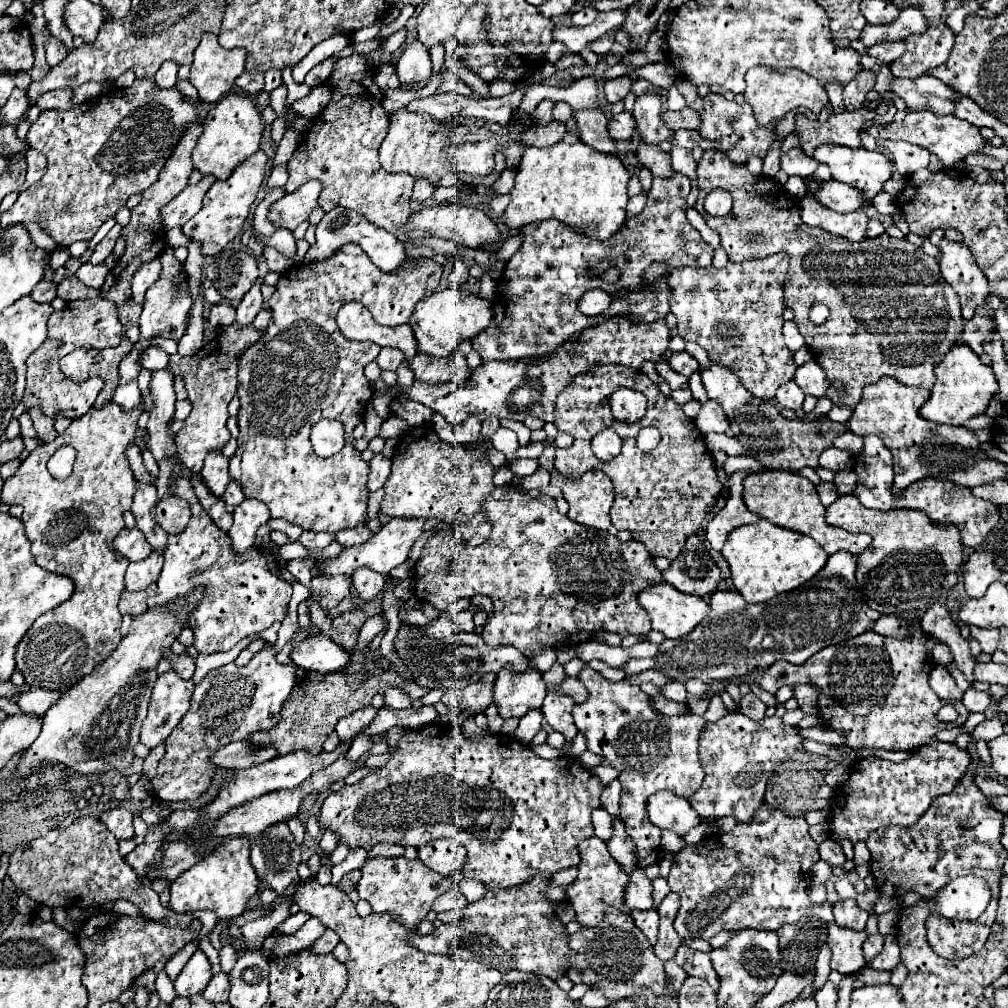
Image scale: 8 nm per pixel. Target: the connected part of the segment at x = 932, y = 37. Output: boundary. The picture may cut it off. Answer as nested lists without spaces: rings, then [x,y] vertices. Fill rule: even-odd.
[[[931,18],[929,30],[925,34],[913,34],[905,40],[907,50],[905,54],[891,64],[891,72],[901,78],[917,78],[927,74],[931,68],[945,64],[955,34],[953,30],[939,18]]]

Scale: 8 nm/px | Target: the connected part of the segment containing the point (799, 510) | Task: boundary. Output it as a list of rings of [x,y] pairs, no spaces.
[[[769,470],[755,472],[743,480],[743,486],[745,486],[743,500],[751,512],[759,514],[761,518],[767,518],[769,522],[773,522],[777,526],[811,536],[827,554],[847,550],[847,552],[859,556],[873,540],[869,534],[851,534],[837,526],[829,526],[825,522],[825,506],[819,502],[819,494],[817,494],[815,486],[811,484],[811,480],[807,480],[799,474],[769,472]]]

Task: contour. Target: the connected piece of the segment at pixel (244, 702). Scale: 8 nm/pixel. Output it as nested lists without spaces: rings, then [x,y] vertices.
[[[267,644],[263,650],[259,650],[249,660],[249,664],[245,668],[239,668],[235,664],[227,664],[227,666],[221,666],[217,670],[211,670],[195,686],[193,696],[191,696],[191,708],[187,710],[185,718],[179,722],[179,726],[173,730],[173,734],[169,734],[169,737],[165,740],[165,754],[159,762],[157,776],[151,780],[155,798],[161,800],[161,802],[189,800],[189,798],[197,798],[201,792],[205,792],[213,772],[217,770],[215,766],[211,766],[209,758],[221,746],[225,746],[233,740],[243,740],[243,738],[247,738],[247,734],[251,734],[255,730],[269,730],[269,728],[273,728],[273,724],[277,724],[279,710],[281,710],[285,698],[291,694],[293,686],[297,684],[295,670],[297,670],[297,666],[293,662],[287,662],[287,664],[277,662],[273,644]]]

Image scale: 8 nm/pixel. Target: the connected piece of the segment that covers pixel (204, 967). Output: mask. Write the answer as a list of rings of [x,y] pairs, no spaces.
[[[197,950],[189,958],[189,962],[181,970],[181,974],[177,976],[175,992],[177,992],[177,996],[187,996],[187,998],[201,994],[205,990],[209,978],[211,978],[211,964],[209,964],[207,956],[201,950]]]

